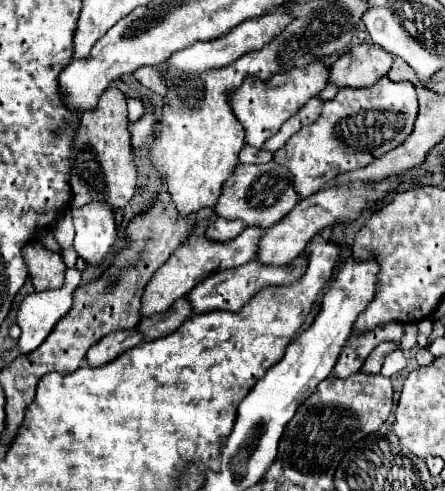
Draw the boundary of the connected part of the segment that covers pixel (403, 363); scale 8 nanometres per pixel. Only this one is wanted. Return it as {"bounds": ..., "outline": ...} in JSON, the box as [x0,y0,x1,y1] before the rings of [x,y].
{"bounds":[383,351,407,377],"outline":[[[395,351],[395,353],[391,353],[391,355],[385,359],[385,363],[383,363],[383,375],[391,377],[391,375],[399,373],[399,371],[405,369],[405,367],[407,367],[407,359],[405,359],[403,351]]]}

